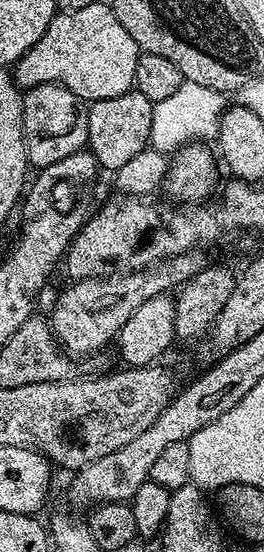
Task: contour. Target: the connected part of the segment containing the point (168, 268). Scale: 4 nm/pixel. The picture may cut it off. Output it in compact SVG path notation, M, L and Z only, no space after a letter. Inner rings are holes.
M190 249L138 271L69 283L69 287L57 298L54 310L50 314L51 331L55 339L69 355L98 351L117 337L119 330L136 312L137 307L142 306L151 297L175 291L194 277L205 261L201 252L203 251Z

